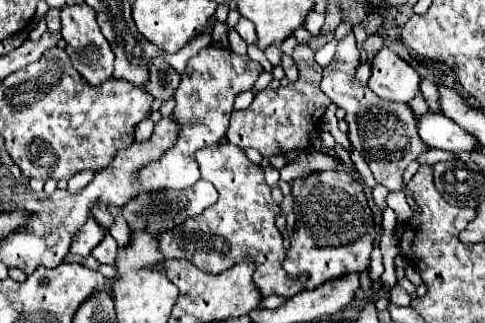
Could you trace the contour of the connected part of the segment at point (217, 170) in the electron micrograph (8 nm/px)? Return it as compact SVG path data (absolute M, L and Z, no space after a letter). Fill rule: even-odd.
M234 144L206 146L196 154L196 162L200 166L202 180L212 182L220 196L218 202L206 208L200 216L160 234L158 250L164 258L188 260L210 274L220 274L240 260L252 260L256 266L254 284L262 296L276 294L292 298L302 292L306 288L306 278L290 278L282 268L286 250L282 246L282 234L274 224L280 208L270 198L270 186L264 180L262 166L250 162L246 152Z

